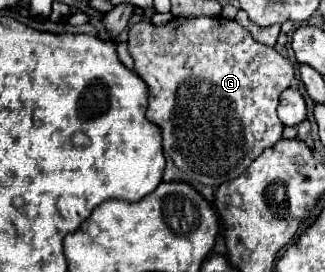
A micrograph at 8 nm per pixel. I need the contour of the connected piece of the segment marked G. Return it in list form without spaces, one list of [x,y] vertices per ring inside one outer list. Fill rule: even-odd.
[[[173,17],[167,25],[153,25],[153,23],[141,21],[141,23],[135,23],[135,25],[129,27],[129,53],[131,53],[133,61],[135,61],[135,73],[149,85],[147,119],[161,127],[163,151],[175,161],[175,165],[183,173],[187,173],[195,181],[217,189],[221,183],[239,177],[245,171],[245,167],[255,161],[255,157],[259,157],[267,147],[275,145],[281,139],[283,123],[277,117],[277,103],[279,103],[279,93],[285,91],[291,85],[293,77],[295,77],[293,65],[291,65],[289,59],[281,57],[273,47],[257,43],[251,37],[251,33],[245,27],[241,27],[235,19],[223,19],[223,17]]]

